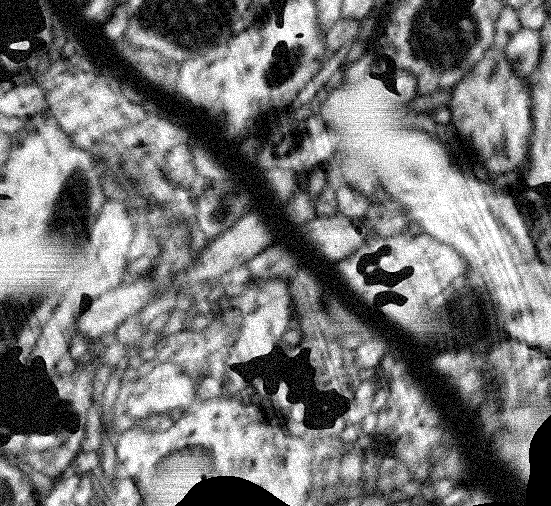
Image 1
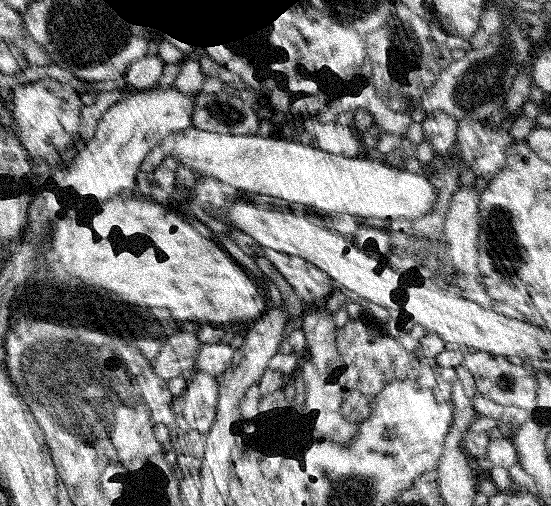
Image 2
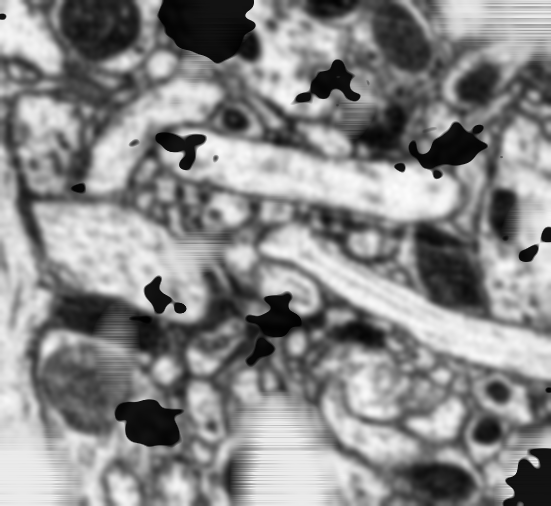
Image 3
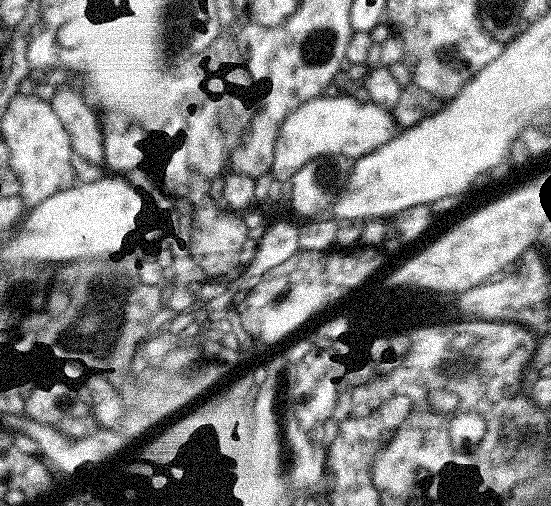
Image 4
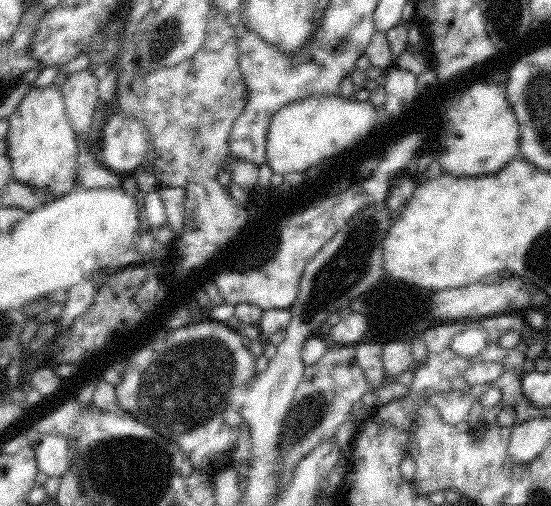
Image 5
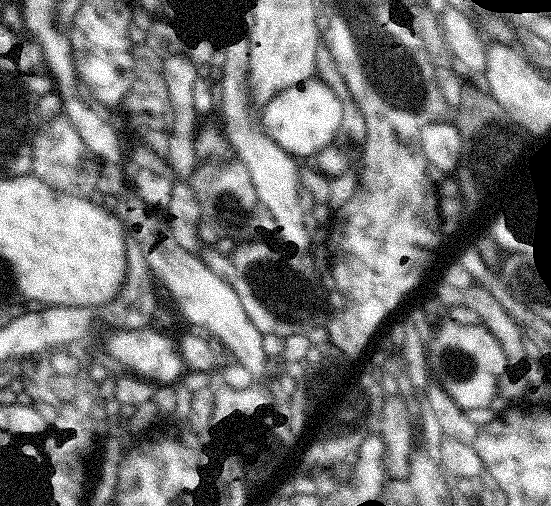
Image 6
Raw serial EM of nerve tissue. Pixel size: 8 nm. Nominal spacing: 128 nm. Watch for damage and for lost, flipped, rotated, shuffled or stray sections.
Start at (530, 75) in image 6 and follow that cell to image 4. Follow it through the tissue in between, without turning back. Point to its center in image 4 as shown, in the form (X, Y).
(37, 140)

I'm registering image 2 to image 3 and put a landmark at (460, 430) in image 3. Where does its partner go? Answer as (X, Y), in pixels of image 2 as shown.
(462, 416)

